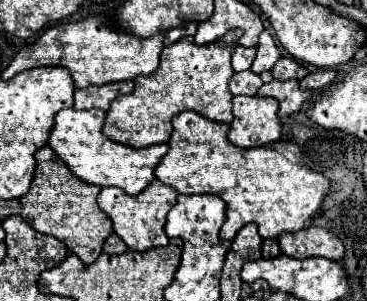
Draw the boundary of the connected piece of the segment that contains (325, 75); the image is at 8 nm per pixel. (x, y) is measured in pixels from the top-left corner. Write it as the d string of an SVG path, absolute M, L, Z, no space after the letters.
M316 69L316 71L308 73L308 77L304 79L306 89L322 89L324 85L332 83L336 75L338 75L338 73L336 73L334 69Z

